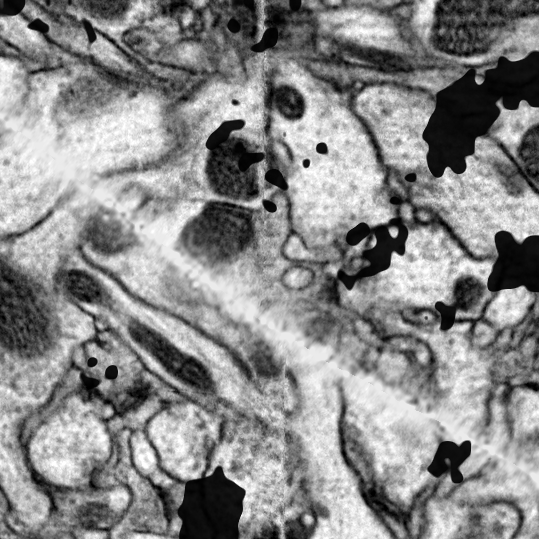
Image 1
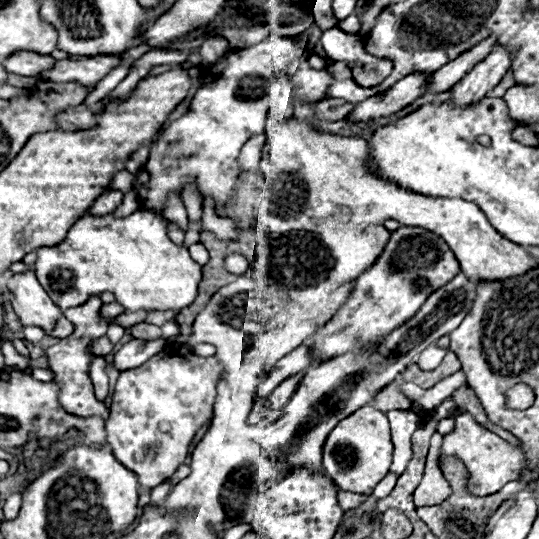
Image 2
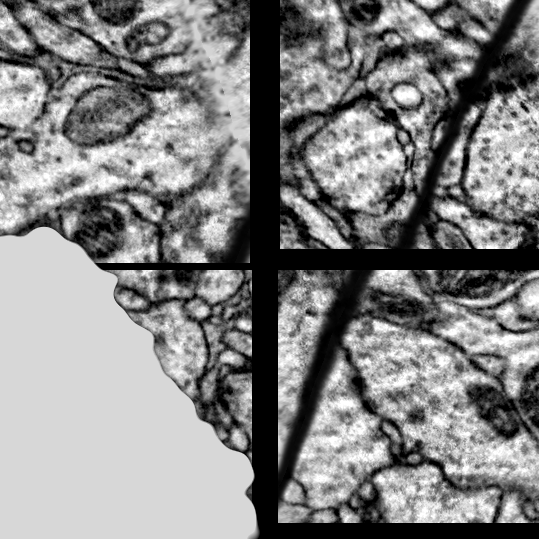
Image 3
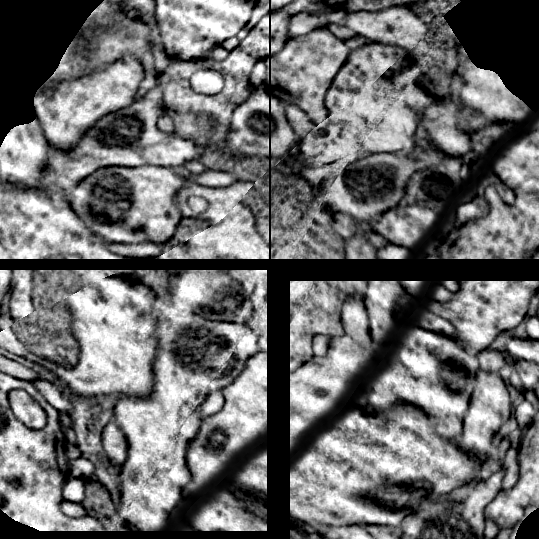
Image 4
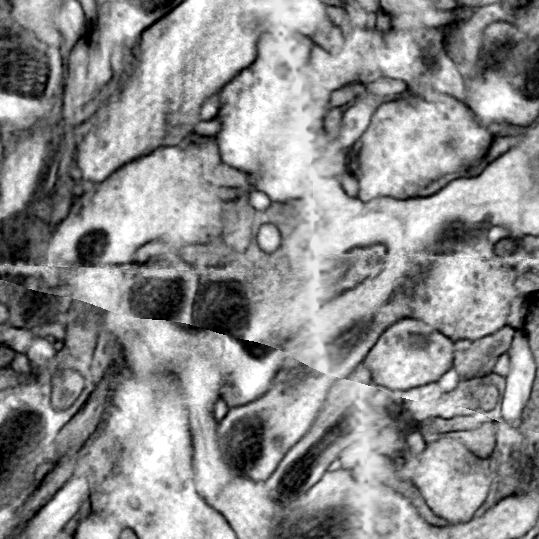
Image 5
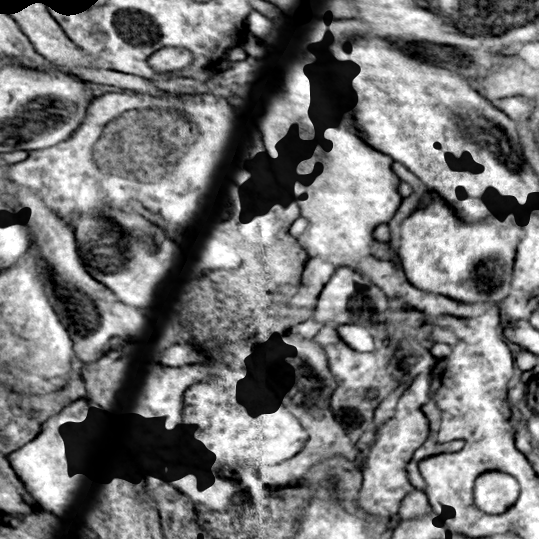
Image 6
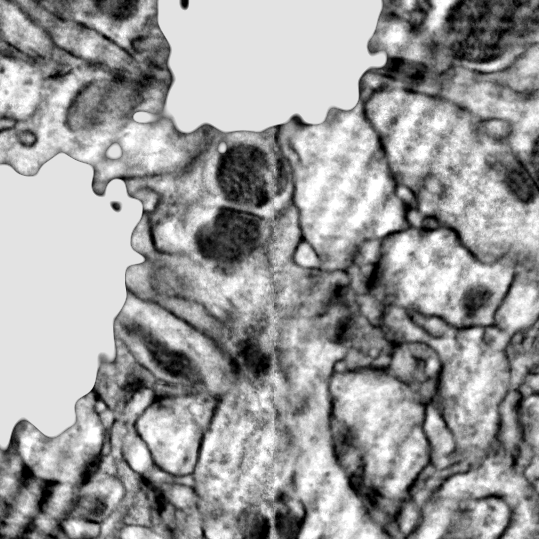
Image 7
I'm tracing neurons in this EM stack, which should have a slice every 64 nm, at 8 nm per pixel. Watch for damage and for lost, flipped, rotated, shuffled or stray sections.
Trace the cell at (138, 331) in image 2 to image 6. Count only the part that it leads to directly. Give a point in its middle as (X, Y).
(445, 337)

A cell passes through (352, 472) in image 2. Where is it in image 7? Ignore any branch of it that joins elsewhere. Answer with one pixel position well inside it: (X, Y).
(173, 427)

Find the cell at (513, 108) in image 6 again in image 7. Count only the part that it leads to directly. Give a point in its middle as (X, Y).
(496, 129)

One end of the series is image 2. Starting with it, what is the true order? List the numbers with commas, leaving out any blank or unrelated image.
2, 5, 1, 7, 3, 4, 6

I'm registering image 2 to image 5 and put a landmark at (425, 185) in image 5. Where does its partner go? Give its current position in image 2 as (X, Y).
(200, 422)

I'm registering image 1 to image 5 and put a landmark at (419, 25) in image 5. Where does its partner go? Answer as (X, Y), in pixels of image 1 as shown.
(492, 429)

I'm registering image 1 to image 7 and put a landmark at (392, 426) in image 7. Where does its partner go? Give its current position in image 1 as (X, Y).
(404, 430)

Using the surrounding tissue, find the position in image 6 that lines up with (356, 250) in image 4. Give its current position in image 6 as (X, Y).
(322, 320)

